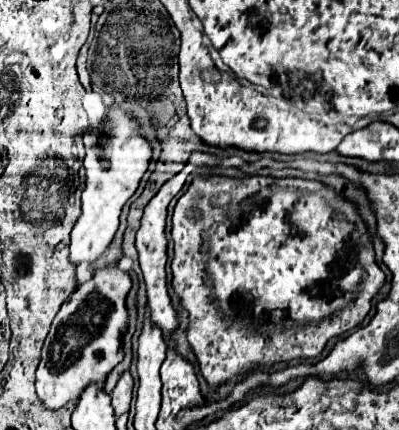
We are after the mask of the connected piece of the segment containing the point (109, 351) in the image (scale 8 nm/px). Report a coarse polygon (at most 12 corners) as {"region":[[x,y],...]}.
{"region":[[97,268],[45,338],[37,396],[77,402],[123,360],[131,278]]}

